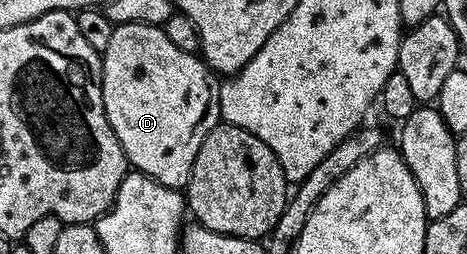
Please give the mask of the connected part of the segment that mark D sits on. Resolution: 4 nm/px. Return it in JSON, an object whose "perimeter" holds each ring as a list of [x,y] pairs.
{"perimeter":[[[117,24],[114,34],[110,34],[110,46],[106,46],[106,50],[102,53],[102,59],[104,62],[102,102],[106,110],[106,118],[122,146],[124,157],[127,158],[129,165],[135,171],[144,172],[150,178],[162,182],[162,186],[177,190],[187,189],[188,179],[194,166],[194,158],[198,158],[198,146],[202,146],[206,134],[210,134],[210,130],[214,130],[217,124],[221,123],[220,84],[217,73],[213,72],[197,53],[178,50],[178,46],[174,46],[174,42],[170,42],[170,38],[166,38],[163,27],[154,24]]]}

